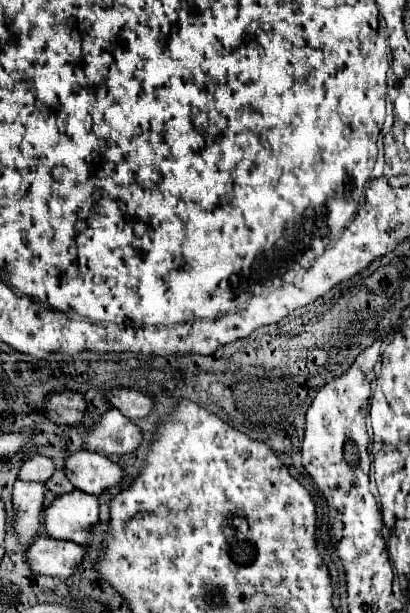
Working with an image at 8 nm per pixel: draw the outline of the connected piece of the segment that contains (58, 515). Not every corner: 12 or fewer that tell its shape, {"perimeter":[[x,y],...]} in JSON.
{"perimeter":[[57,496],[43,510],[49,538],[85,544],[97,496]]}

